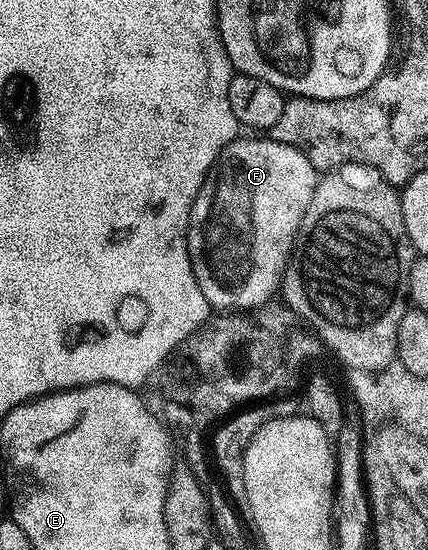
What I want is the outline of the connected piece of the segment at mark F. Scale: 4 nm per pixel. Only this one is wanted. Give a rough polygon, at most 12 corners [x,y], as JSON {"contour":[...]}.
{"contour":[[244,135],[192,198],[186,248],[209,306],[284,280],[318,171]]}

